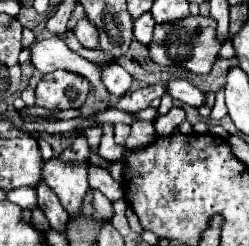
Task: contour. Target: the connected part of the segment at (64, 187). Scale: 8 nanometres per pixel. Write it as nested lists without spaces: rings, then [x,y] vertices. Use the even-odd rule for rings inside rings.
[[[51,158],[43,164],[43,182],[57,194],[69,218],[79,218],[83,214],[83,198],[89,190],[87,164],[63,164]]]

